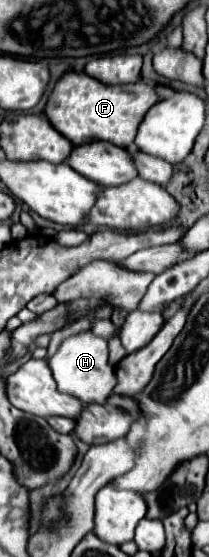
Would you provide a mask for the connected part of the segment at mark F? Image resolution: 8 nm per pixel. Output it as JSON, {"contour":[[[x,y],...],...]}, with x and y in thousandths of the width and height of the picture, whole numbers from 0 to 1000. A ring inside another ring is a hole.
{"contour":[[[335,126],[297,133],[258,162],[239,165],[211,205],[239,215],[239,223],[287,241],[306,241],[306,248],[325,248],[354,262],[450,255],[450,251],[517,251],[574,266],[612,266],[641,255],[651,230],[679,219],[689,205],[746,183],[756,183],[756,172],[737,158],[689,151],[679,144],[641,151],[517,154],[431,140],[402,129]]]}

